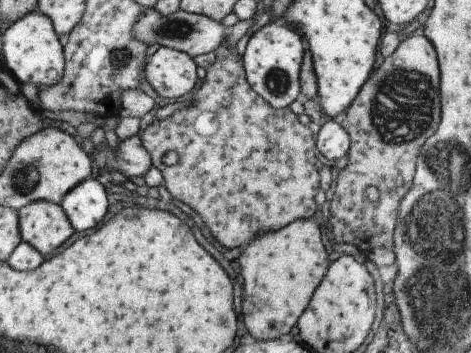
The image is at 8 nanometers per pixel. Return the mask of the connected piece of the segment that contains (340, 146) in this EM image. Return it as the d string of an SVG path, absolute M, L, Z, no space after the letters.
M329 120L314 133L315 148L327 159L335 160L348 153L350 147L349 135L341 125Z

